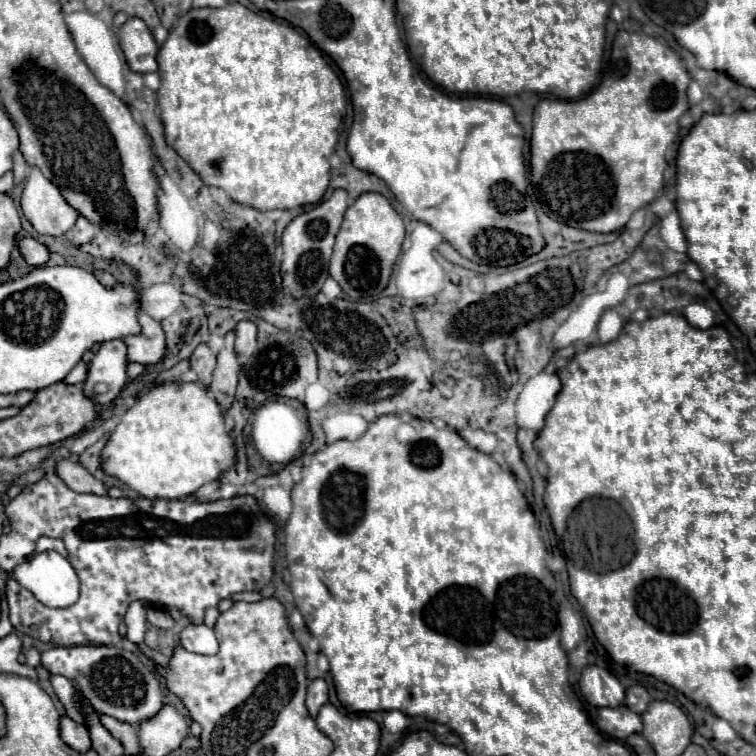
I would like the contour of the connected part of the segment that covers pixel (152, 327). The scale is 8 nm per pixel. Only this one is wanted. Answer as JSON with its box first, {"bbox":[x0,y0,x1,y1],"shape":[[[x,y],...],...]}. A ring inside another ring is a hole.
{"bbox":[122,310,166,364],"shape":[[[138,310],[138,320],[142,326],[142,332],[136,336],[126,336],[122,338],[126,348],[128,348],[128,360],[130,362],[140,362],[140,364],[156,364],[166,350],[164,344],[164,330],[160,322],[152,320],[148,314]]]}

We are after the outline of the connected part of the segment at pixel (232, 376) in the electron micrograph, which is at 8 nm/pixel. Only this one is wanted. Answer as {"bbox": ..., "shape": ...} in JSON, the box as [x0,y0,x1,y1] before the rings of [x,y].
{"bbox":[210,332,240,410],"shape":[[[228,332],[224,336],[224,346],[218,352],[218,362],[214,368],[214,380],[210,384],[212,396],[226,410],[232,406],[234,392],[238,386],[238,376],[240,376],[240,364],[238,364],[238,358],[234,354],[234,332]]]}

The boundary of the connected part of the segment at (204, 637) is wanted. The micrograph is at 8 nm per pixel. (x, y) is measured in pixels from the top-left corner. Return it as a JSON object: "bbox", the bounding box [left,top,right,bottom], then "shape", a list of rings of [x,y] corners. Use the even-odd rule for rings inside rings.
{"bbox":[180,624,218,654],"shape":[[[188,624],[180,632],[180,644],[194,654],[216,654],[218,652],[218,640],[214,636],[214,630],[206,624]]]}

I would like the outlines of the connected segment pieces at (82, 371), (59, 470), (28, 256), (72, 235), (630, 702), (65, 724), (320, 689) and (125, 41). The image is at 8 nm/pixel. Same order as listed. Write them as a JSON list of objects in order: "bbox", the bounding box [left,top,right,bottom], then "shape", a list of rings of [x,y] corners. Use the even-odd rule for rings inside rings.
[{"bbox":[64,362,88,384],"shape":[[[84,362],[76,364],[76,368],[64,378],[66,384],[82,384],[86,380],[86,372],[88,372],[88,366]]]},{"bbox":[56,460,108,496],"shape":[[[60,460],[56,464],[56,474],[66,482],[74,492],[92,492],[98,496],[108,496],[108,488],[104,482],[96,480],[86,468],[80,464],[72,464],[70,460]]]},{"bbox":[18,238,50,266],"shape":[[[22,238],[18,242],[18,248],[20,248],[24,260],[30,266],[44,266],[48,262],[48,258],[50,258],[48,248],[44,244],[40,244],[38,240],[34,240],[34,238]]]},{"bbox":[66,218,96,246],"shape":[[[78,218],[76,220],[76,224],[74,224],[74,228],[66,234],[68,236],[68,240],[72,242],[72,244],[76,244],[76,246],[82,246],[82,244],[88,244],[94,236],[96,236],[96,226],[94,224],[90,224],[86,218]]]},{"bbox":[624,686,650,714],"shape":[[[632,686],[632,688],[626,690],[626,700],[624,700],[624,704],[626,704],[628,708],[632,708],[632,712],[642,714],[644,708],[648,706],[648,702],[650,702],[650,694],[646,692],[644,686]]]},{"bbox":[60,718,92,754],"shape":[[[62,718],[60,720],[60,736],[62,740],[76,752],[84,754],[92,748],[92,742],[90,742],[90,734],[88,730],[82,726],[82,724],[76,724],[72,718]]]},{"bbox":[306,678,328,718],"shape":[[[322,678],[312,680],[310,686],[308,686],[308,696],[306,696],[306,708],[308,708],[310,716],[316,718],[320,706],[326,704],[326,702],[328,702],[328,686],[326,686],[326,682]]]},{"bbox":[118,18,158,74],"shape":[[[128,18],[118,28],[118,40],[130,70],[140,74],[158,70],[156,64],[158,44],[154,42],[148,26],[140,18]]]}]

